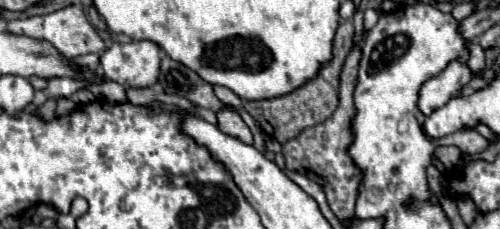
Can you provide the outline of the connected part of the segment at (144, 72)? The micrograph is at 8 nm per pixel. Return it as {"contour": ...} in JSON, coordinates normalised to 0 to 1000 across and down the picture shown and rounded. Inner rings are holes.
{"contour":[[[228,183],[204,245],[200,288],[224,358],[252,384],[292,384],[316,349],[320,210],[308,183]]]}

